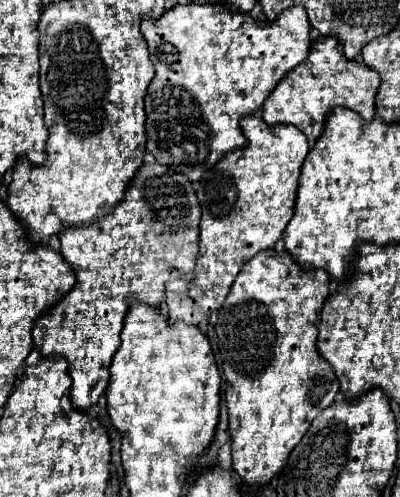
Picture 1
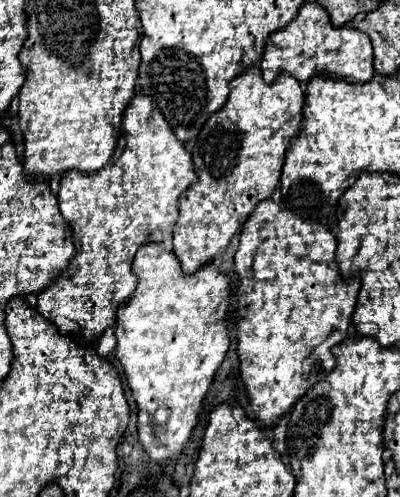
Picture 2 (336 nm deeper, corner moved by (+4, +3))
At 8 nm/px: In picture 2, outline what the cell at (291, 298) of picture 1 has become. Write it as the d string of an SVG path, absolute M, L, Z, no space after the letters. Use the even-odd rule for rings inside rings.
M271 198L257 204L257 208L253 210L253 216L249 216L249 220L245 222L245 228L241 228L239 250L235 254L235 274L241 278L241 286L237 288L237 310L233 312L233 320L237 324L237 340L239 340L237 354L239 354L239 360L241 360L241 378L243 378L243 384L247 388L247 392L249 392L251 410L253 410L255 418L261 422L261 426L265 426L265 428L273 426L285 412L291 410L291 406L299 400L299 396L303 396L311 386L315 386L319 380L323 380L333 370L335 358L331 354L331 348L335 344L343 342L347 332L349 332L351 314L355 312L357 292L359 292L361 282L359 280L343 280L343 276L339 272L339 266L335 262L335 250L337 250L337 238L331 234L329 228L325 228L317 220L301 220L297 214L293 214L283 204L271 202Z

